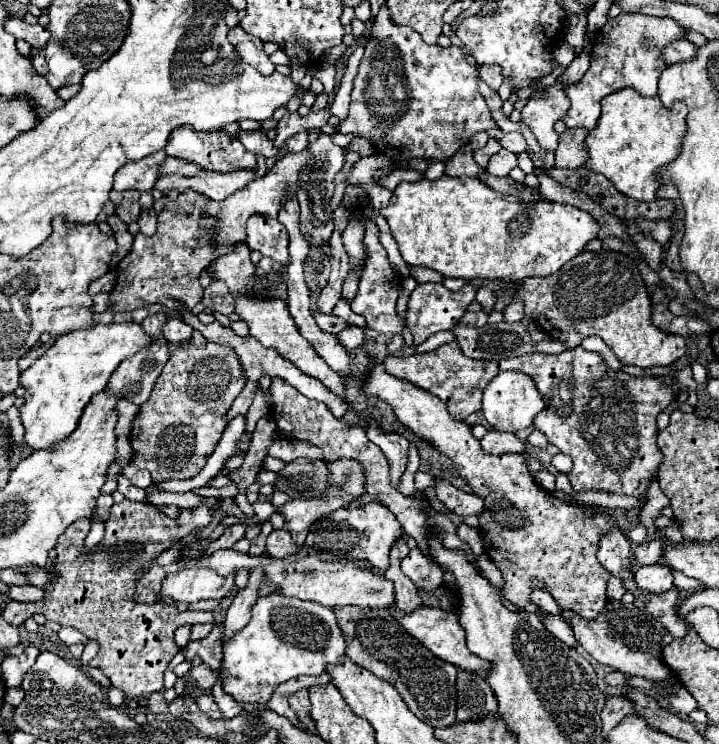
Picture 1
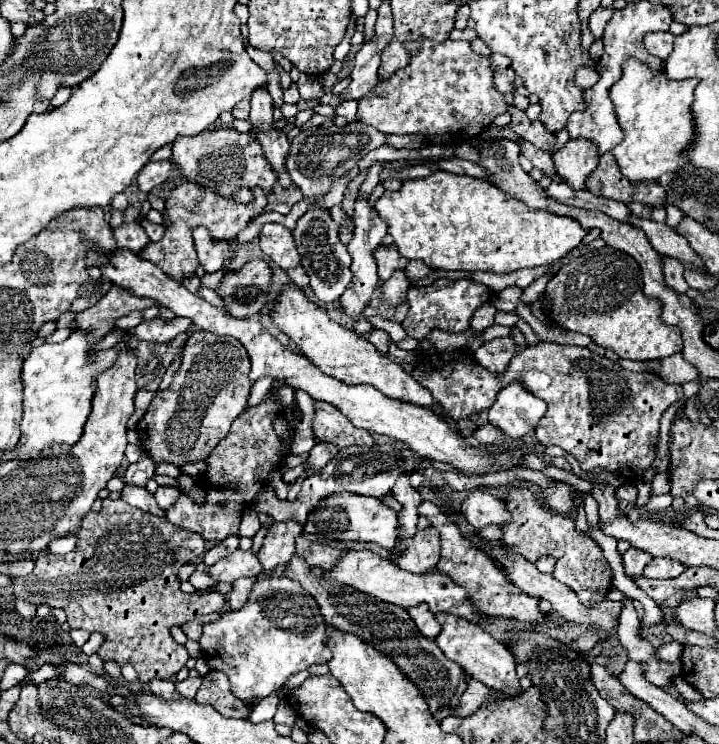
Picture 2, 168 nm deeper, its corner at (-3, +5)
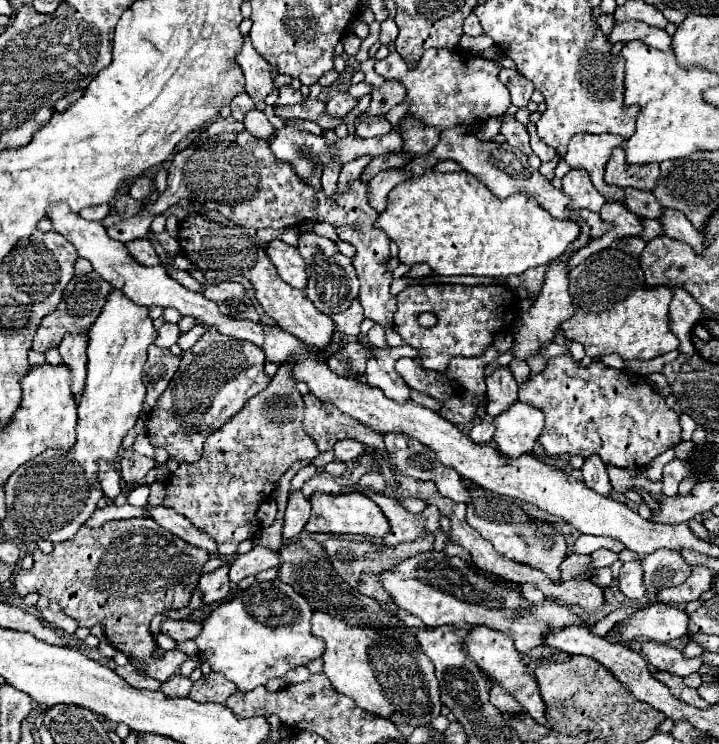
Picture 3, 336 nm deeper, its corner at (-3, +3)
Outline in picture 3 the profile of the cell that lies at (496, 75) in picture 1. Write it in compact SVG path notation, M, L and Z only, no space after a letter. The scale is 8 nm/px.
M503 68L499 74L499 80L507 86L507 90L511 92L511 102L517 108L523 108L529 104L531 92L533 92L533 84L531 80L527 80L525 76L521 76L517 70L513 68Z

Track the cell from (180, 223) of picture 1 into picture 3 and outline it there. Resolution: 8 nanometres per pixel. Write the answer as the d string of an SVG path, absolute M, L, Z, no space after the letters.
M65 336L59 344L59 354L63 358L63 364L71 368L71 390L75 400L79 402L85 388L85 376L87 376L87 336Z

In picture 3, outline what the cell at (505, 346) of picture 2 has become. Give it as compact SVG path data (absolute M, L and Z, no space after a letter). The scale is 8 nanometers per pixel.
M499 368L487 378L487 414L499 416L515 404L517 398L517 382L509 368Z

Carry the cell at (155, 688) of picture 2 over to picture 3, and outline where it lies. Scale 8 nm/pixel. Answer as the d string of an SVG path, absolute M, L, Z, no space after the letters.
M109 664L111 668L113 668L113 672L119 672L119 676L125 680L125 682L129 682L131 686L135 686L135 688L145 688L145 690L157 690L159 686L161 686L161 682L157 682L157 680L153 680L153 678L149 678L149 676L145 676L145 674L141 674L137 668L133 668L133 666L115 666L115 664Z

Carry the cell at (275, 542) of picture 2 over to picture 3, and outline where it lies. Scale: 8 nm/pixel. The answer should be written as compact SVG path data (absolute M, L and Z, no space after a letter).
M295 490L289 494L289 504L285 512L285 526L283 526L283 538L291 540L295 538L307 524L311 516L311 502L303 496L301 490Z

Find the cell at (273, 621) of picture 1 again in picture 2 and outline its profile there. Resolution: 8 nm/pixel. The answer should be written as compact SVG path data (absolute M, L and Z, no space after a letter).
M259 578L253 584L247 604L241 610L225 612L219 620L203 628L203 638L199 640L203 654L211 670L221 670L231 682L231 694L243 700L245 704L257 704L273 692L279 692L289 676L313 666L325 664L331 660L331 648L327 644L329 624L323 620L315 598L303 590L303 586L291 578Z

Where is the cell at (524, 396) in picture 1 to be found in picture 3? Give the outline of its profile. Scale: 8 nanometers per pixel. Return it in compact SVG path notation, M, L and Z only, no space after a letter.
M515 402L511 410L499 414L493 424L497 428L493 442L499 454L519 458L533 452L533 446L545 428L545 416L541 410L531 408L529 404Z

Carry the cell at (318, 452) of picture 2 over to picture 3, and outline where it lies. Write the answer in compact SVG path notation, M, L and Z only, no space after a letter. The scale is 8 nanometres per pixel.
M345 438L345 440L339 440L333 450L335 450L337 462L349 462L349 460L357 458L365 450L365 446L361 446L361 442L357 442L357 440Z

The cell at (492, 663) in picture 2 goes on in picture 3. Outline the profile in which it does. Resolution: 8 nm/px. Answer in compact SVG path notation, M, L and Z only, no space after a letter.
M479 626L479 628L473 628L471 632L465 632L463 640L465 640L465 652L477 662L477 666L481 668L481 672L487 678L501 684L515 700L519 700L519 704L523 704L525 712L531 718L535 718L539 724L549 724L547 716L545 716L545 704L543 704L543 698L539 692L539 684L537 684L535 676L527 672L527 666L523 664L523 654L519 654L515 650L511 636L485 628L485 626Z

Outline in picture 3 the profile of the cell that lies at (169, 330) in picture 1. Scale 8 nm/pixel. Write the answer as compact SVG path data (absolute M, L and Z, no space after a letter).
M157 318L155 322L153 322L153 326L155 326L155 330L159 332L159 338L155 340L155 344L157 346L161 346L161 348L171 348L177 340L179 340L179 328L177 328L177 324L169 324L169 322L165 322L163 318Z

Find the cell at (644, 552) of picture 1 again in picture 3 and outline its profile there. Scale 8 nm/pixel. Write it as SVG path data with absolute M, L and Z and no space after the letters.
M627 562L621 566L619 572L619 590L627 600L639 600L645 594L643 588L643 570L641 564L635 562Z

